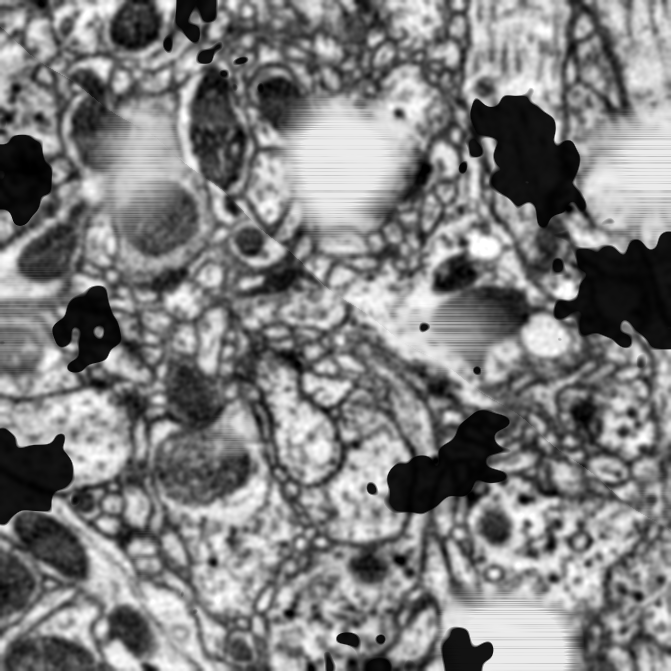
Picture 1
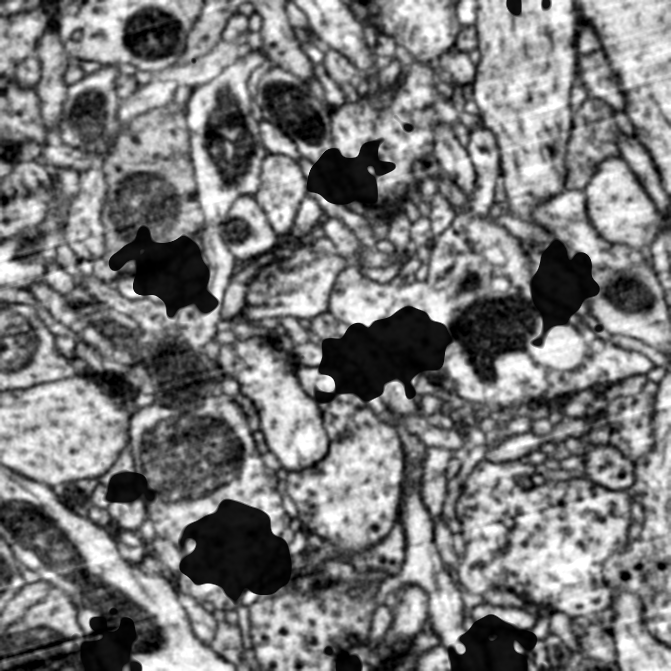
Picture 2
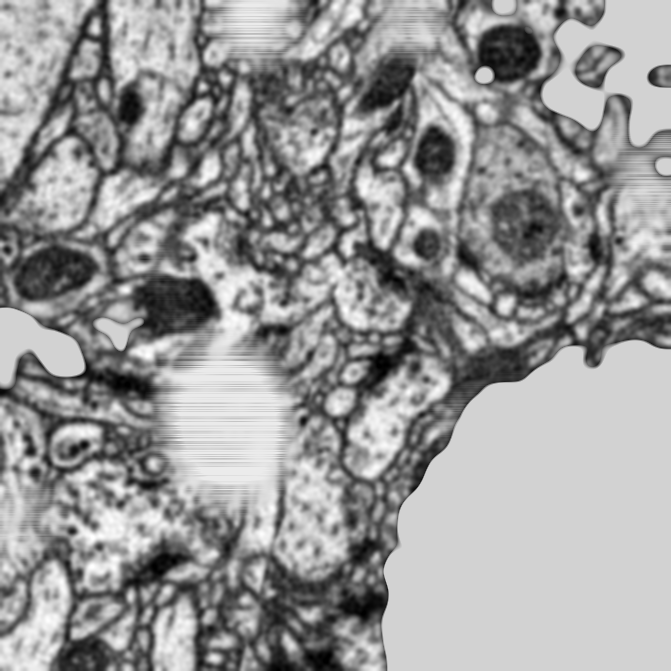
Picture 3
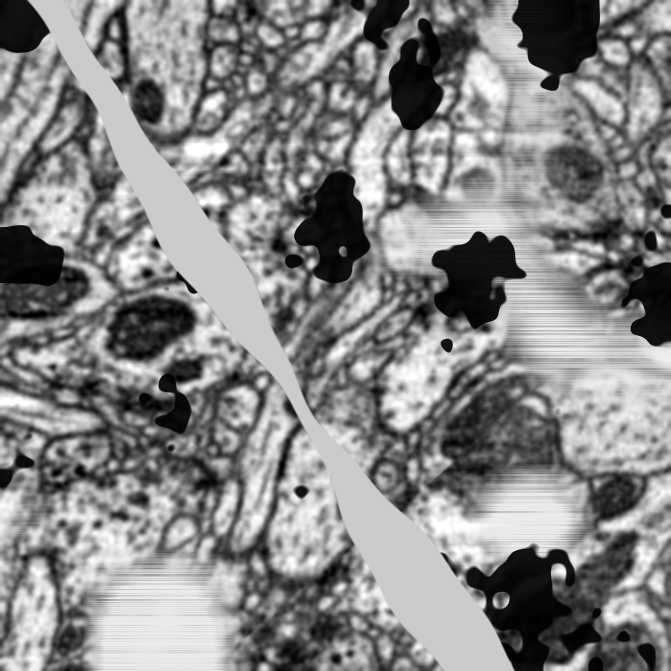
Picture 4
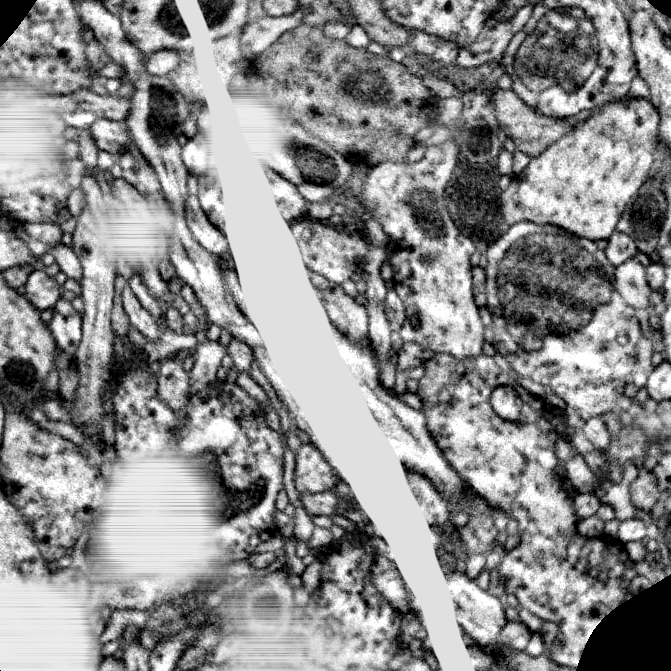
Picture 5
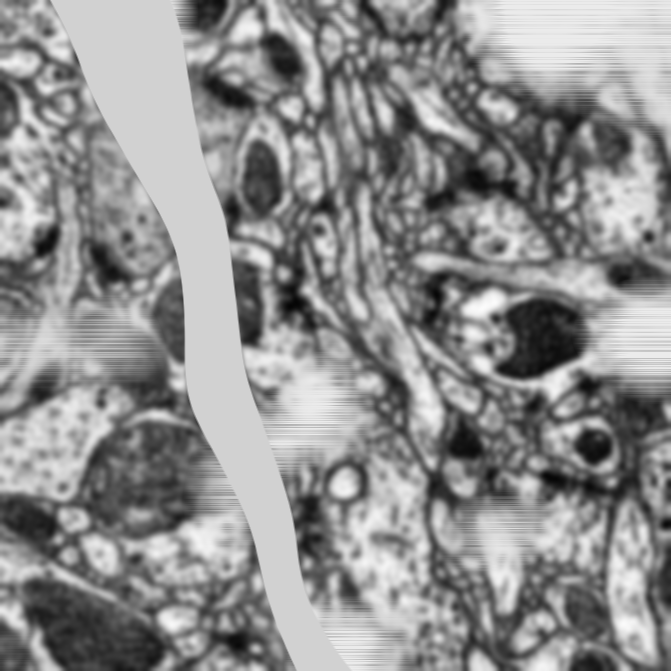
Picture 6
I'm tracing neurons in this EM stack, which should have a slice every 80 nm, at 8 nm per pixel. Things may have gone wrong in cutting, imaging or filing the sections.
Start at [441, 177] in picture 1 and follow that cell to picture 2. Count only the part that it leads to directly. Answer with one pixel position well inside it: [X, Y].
[452, 154]

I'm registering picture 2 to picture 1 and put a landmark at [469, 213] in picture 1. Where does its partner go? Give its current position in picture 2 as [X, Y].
[481, 222]

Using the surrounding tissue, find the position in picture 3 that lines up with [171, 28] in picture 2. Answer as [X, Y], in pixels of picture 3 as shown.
[493, 47]

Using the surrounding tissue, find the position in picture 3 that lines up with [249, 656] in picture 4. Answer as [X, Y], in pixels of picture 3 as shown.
[288, 640]

